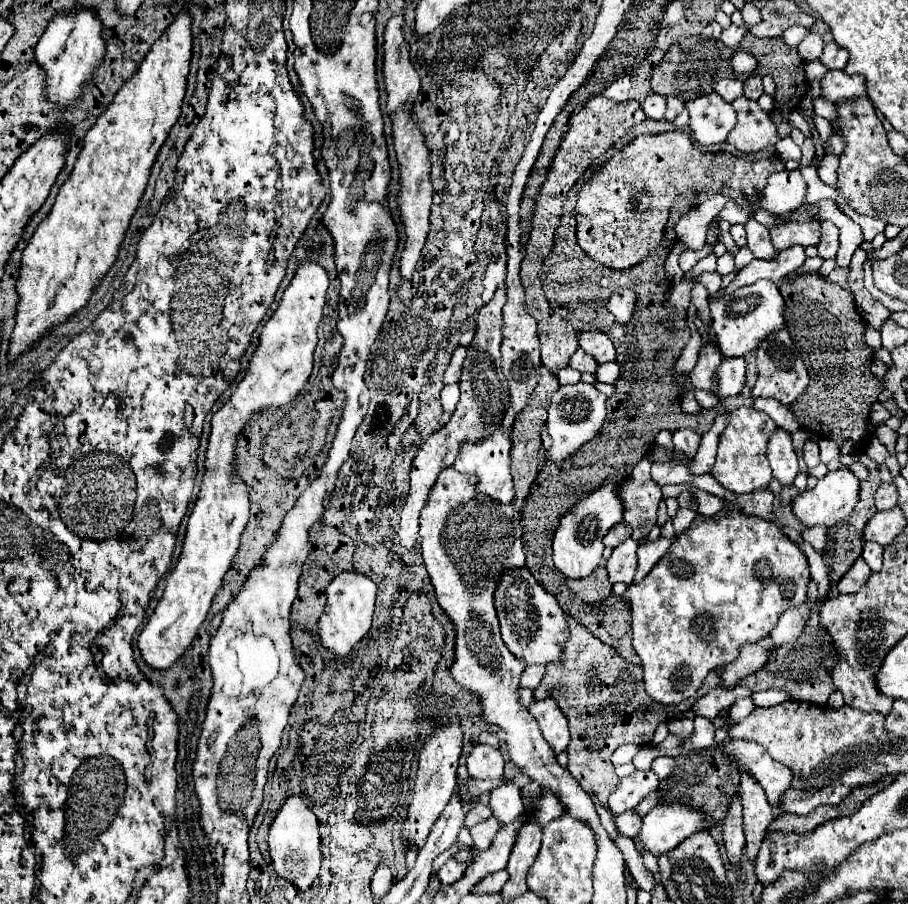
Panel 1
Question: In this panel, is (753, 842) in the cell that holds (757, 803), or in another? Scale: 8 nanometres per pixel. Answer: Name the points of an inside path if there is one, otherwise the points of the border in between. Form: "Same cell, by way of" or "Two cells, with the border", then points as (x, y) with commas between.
Same cell, by way of (764, 822)

